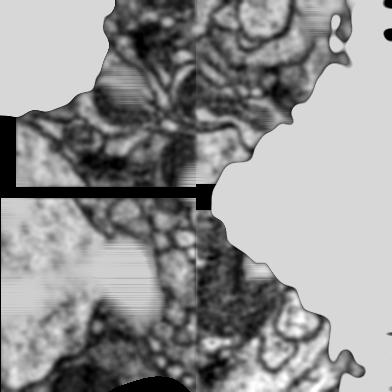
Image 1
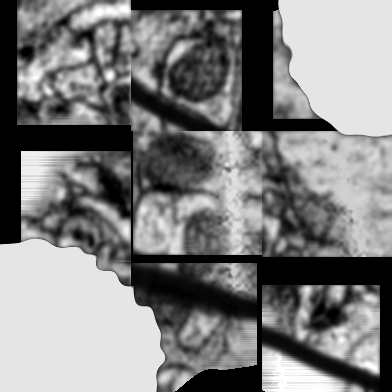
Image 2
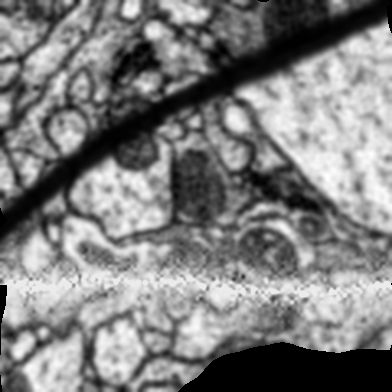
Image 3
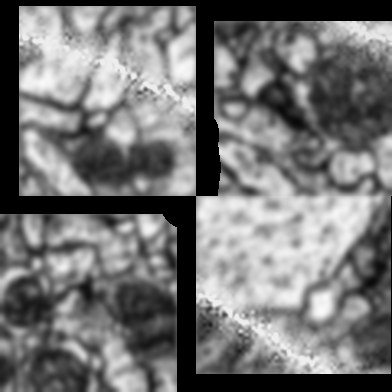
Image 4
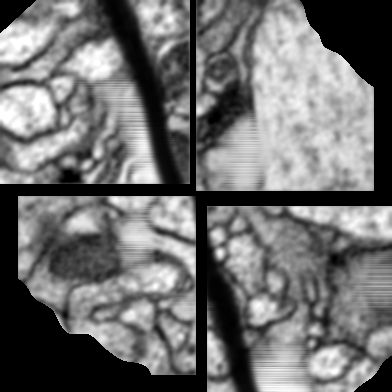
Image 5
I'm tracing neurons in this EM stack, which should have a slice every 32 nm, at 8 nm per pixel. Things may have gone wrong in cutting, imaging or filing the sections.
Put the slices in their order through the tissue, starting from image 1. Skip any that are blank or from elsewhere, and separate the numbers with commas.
1, 5, 3, 4, 2

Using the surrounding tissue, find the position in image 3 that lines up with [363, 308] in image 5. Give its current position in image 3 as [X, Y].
[257, 36]

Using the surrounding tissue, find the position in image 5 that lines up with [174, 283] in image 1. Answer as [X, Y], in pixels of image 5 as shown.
[256, 262]

